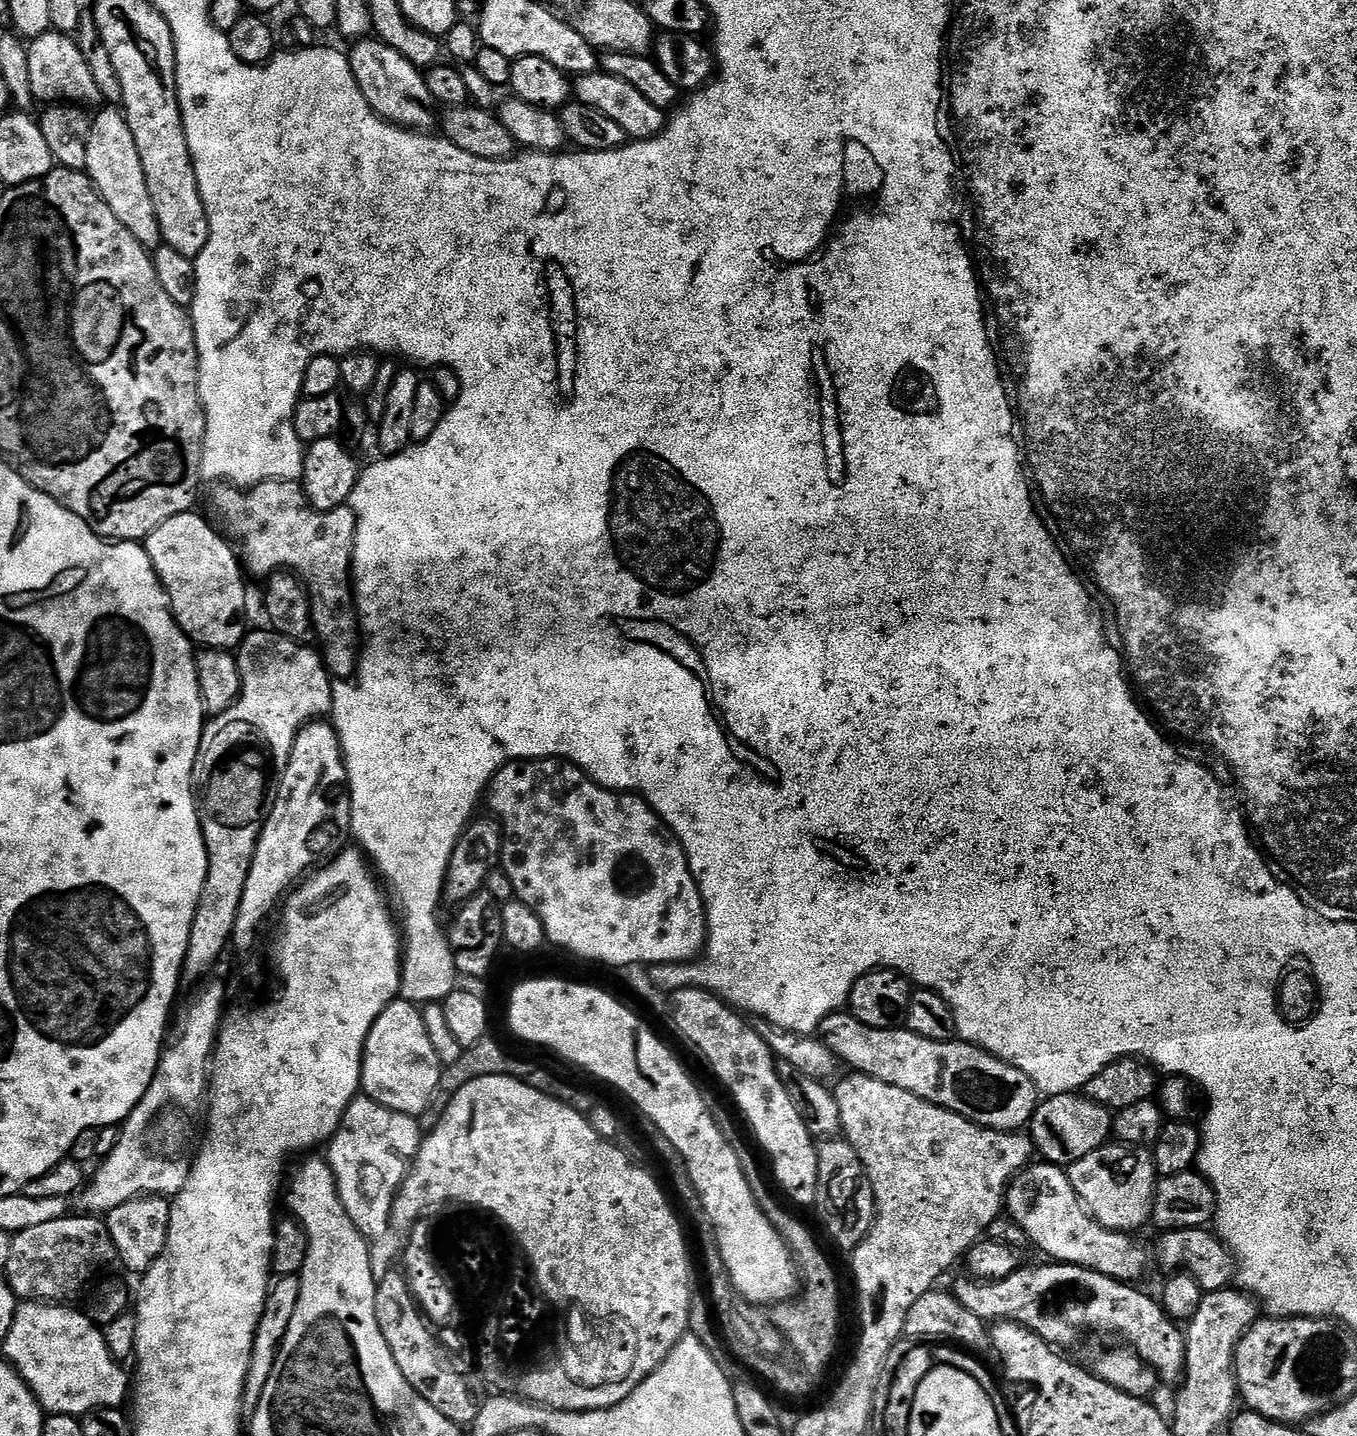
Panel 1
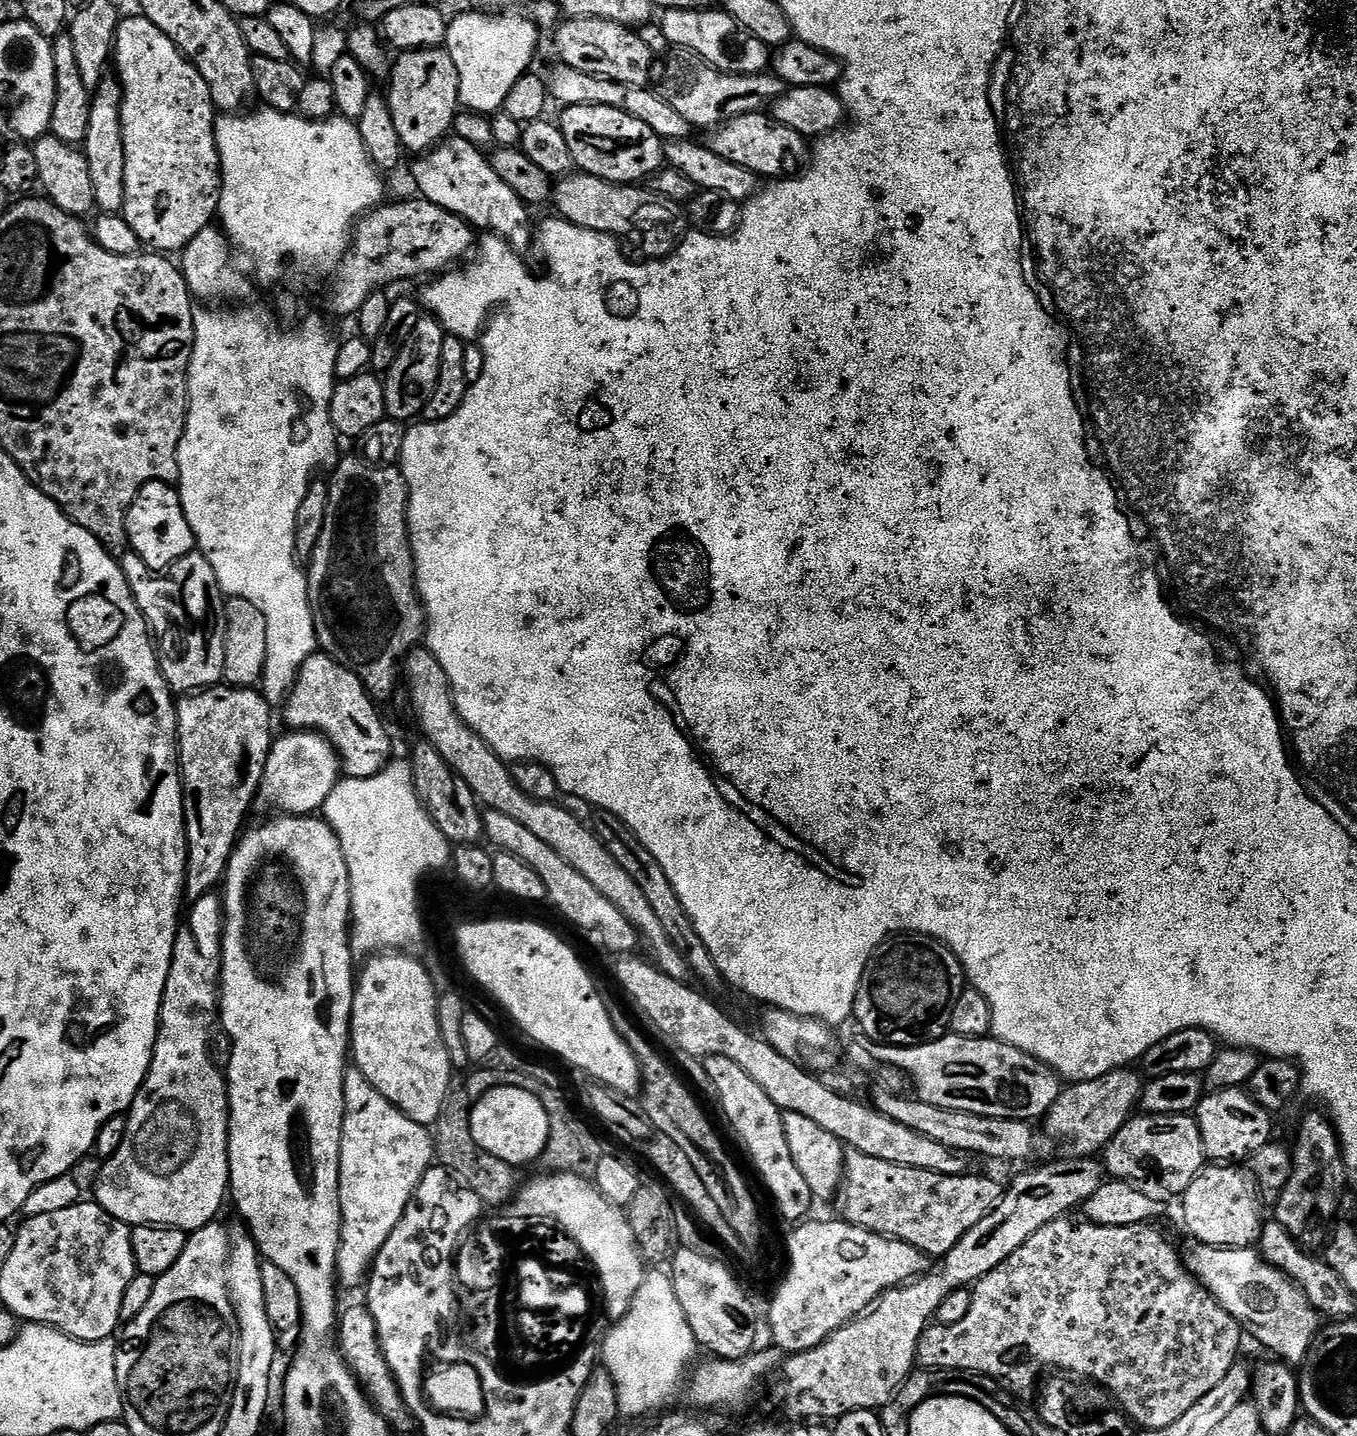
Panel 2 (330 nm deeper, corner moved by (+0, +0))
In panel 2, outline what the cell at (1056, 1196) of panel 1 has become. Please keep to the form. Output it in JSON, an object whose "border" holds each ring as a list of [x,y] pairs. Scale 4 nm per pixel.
{"border":[[[1196,1244],[1187,1253],[1183,1253],[1184,1267],[1187,1268],[1192,1279],[1203,1291],[1211,1294],[1230,1314],[1237,1323],[1252,1331],[1252,1336],[1264,1348],[1273,1352],[1273,1357],[1279,1358],[1285,1365],[1300,1366],[1308,1359],[1308,1352],[1312,1349],[1313,1343],[1321,1331],[1322,1317],[1317,1312],[1302,1290],[1297,1287],[1295,1280],[1289,1280],[1281,1272],[1274,1271],[1272,1267],[1260,1257],[1255,1247],[1250,1248],[1215,1248],[1209,1244]]]}

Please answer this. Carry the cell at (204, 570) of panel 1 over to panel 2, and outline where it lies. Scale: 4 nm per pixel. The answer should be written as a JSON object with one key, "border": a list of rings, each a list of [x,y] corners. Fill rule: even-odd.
{"border":[[[131,550],[125,552],[118,563],[149,631],[157,640],[159,653],[164,655],[160,671],[173,693],[191,694],[219,685],[224,679],[223,663],[226,662],[226,600],[209,560],[198,550],[190,552],[169,568],[170,578],[153,572],[141,556]],[[190,602],[188,612],[196,622],[192,626],[193,636],[190,636],[186,612],[186,604]]]}

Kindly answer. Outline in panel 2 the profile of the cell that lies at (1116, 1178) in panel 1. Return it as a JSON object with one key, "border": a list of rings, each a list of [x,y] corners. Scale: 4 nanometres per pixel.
{"border":[[[1188,1114],[1138,1116],[1129,1119],[1128,1123],[1122,1126],[1122,1130],[1114,1134],[1108,1147],[1103,1149],[1103,1171],[1113,1180],[1124,1180],[1127,1184],[1135,1184],[1136,1187],[1157,1198],[1183,1197],[1190,1182],[1194,1182],[1194,1178],[1206,1164],[1200,1131],[1195,1119]]]}

